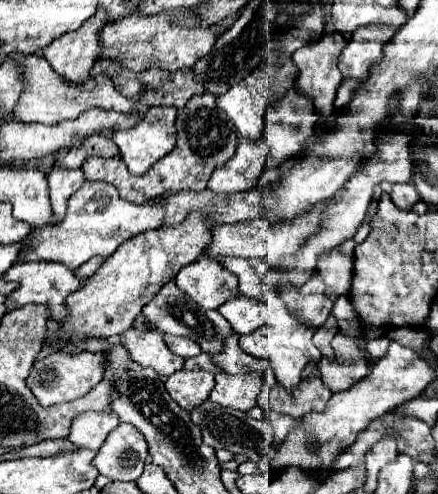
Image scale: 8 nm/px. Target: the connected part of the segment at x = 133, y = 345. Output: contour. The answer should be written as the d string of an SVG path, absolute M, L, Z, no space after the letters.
M130 326L122 336L124 346L128 346L128 352L132 358L136 358L142 366L152 366L160 376L170 376L176 370L182 368L184 358L176 356L164 342L164 332L158 328L148 326Z

